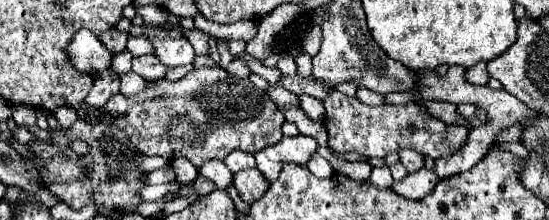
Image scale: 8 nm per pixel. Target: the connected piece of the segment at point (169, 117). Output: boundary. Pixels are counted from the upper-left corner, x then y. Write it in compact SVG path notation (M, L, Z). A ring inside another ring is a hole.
M195 67L179 81L169 79L157 79L149 81L145 91L137 95L123 95L115 93L109 97L109 101L99 107L101 121L107 125L117 125L125 131L131 145L137 149L137 153L143 155L159 155L169 161L177 157L187 157L195 167L201 167L203 163L211 159L225 159L231 151L241 149L247 153L257 153L265 147L275 145L283 133L281 125L285 121L283 113L275 107L271 97L265 91L259 91L249 79L237 79L237 77L225 77L221 79L221 67Z

